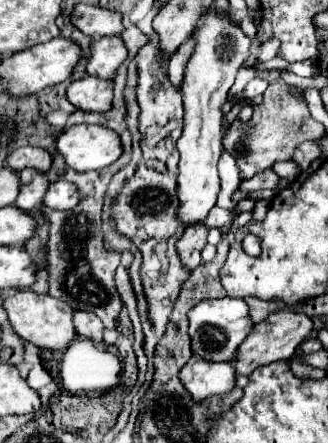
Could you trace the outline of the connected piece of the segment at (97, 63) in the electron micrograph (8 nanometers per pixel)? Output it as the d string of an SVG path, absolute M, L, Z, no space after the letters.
M104 36L92 42L92 56L88 60L86 72L90 76L112 80L120 64L126 60L126 56L128 56L128 50L120 36Z

